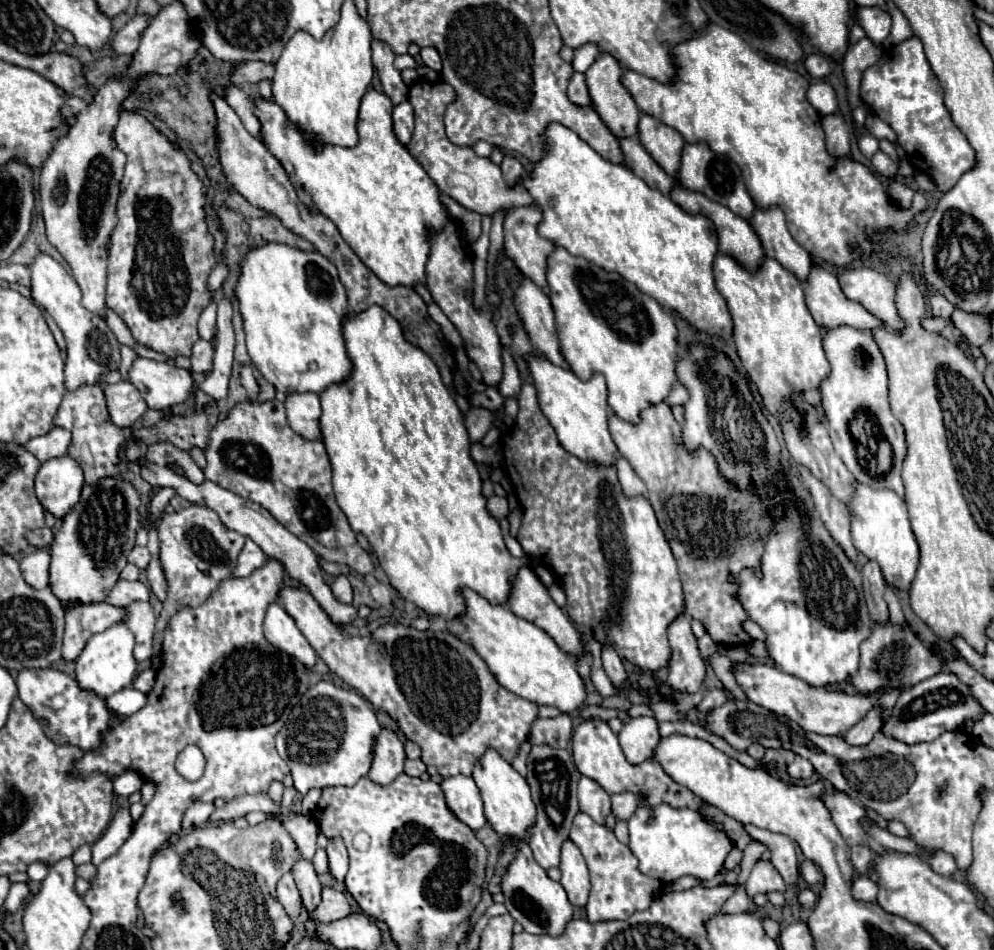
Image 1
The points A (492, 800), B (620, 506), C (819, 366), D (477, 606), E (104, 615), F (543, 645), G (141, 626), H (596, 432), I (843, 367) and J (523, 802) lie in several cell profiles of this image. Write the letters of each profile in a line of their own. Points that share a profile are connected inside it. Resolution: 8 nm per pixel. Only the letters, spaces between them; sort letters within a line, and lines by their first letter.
A J
B
C
D F
E
G
H
I

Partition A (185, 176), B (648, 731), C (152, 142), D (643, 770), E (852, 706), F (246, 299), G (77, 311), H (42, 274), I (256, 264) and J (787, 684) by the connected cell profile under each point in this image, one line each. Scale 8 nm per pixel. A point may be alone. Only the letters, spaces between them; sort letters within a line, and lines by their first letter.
A C
B
D
E J
F I
G H

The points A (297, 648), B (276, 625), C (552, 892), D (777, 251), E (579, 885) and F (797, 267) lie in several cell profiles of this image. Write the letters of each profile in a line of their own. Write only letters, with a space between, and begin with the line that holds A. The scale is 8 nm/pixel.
A B
C
D F
E

